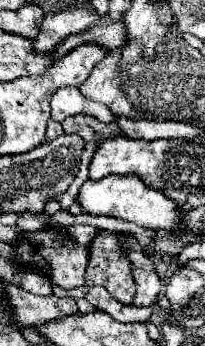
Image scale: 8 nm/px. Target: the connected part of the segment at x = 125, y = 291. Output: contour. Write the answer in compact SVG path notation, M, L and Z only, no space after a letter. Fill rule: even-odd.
M99 229L95 239L89 245L89 265L87 265L87 285L103 285L117 301L121 303L133 303L135 299L135 279L133 279L133 263L127 259L127 253L123 249L123 235L127 233L113 233Z

